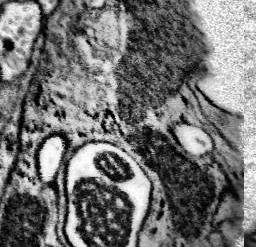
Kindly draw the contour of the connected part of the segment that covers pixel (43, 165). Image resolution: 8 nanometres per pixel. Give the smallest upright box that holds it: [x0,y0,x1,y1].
[38,133,68,183]

